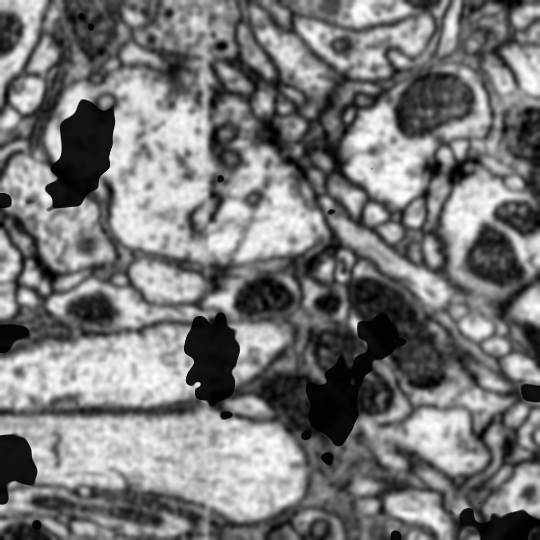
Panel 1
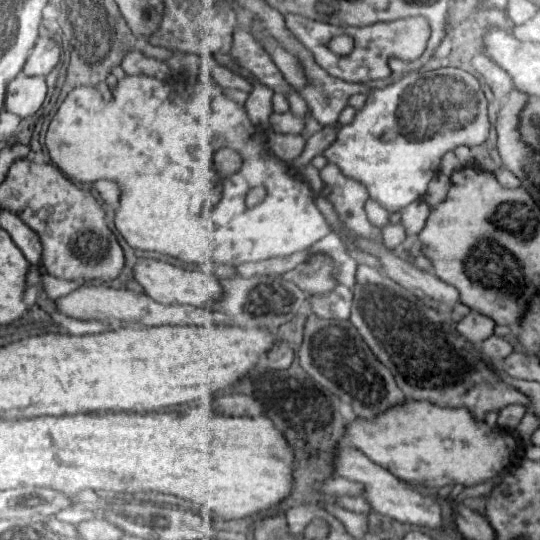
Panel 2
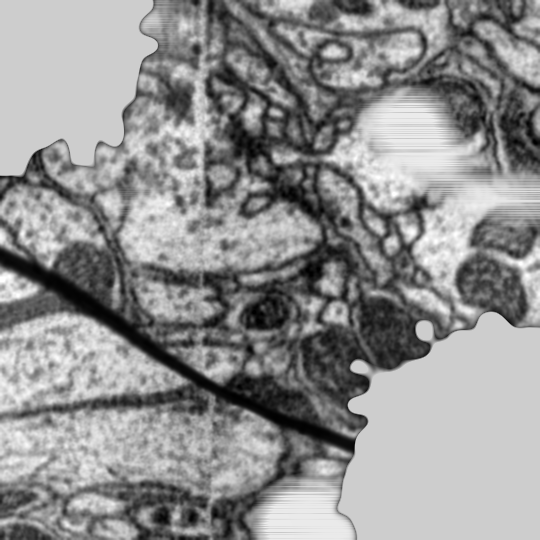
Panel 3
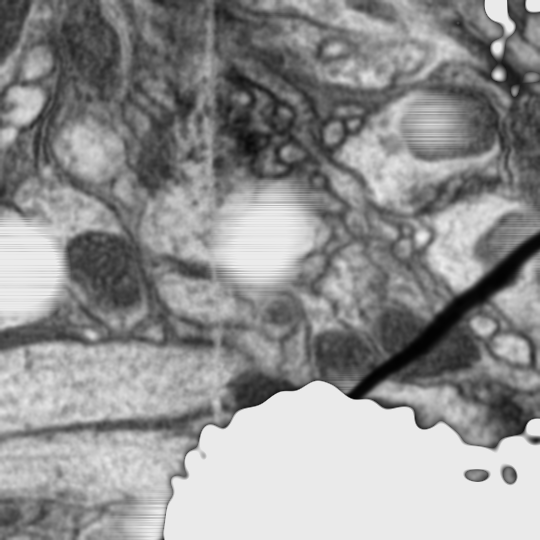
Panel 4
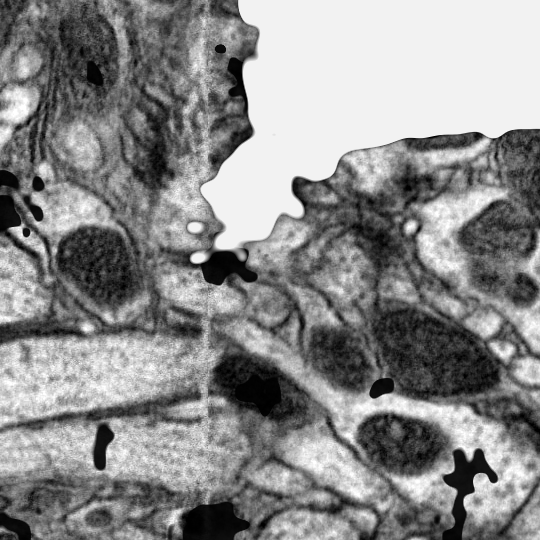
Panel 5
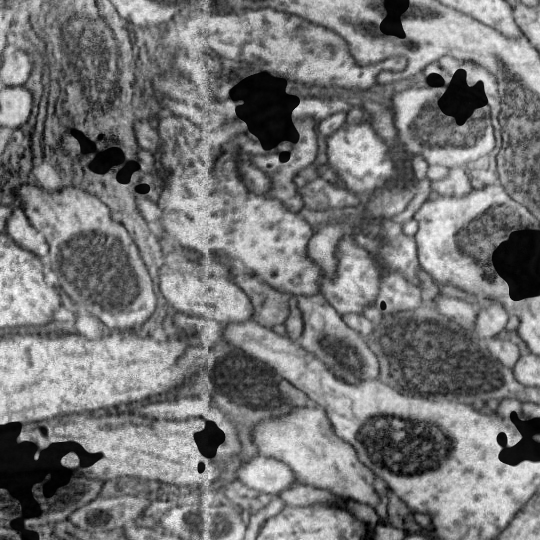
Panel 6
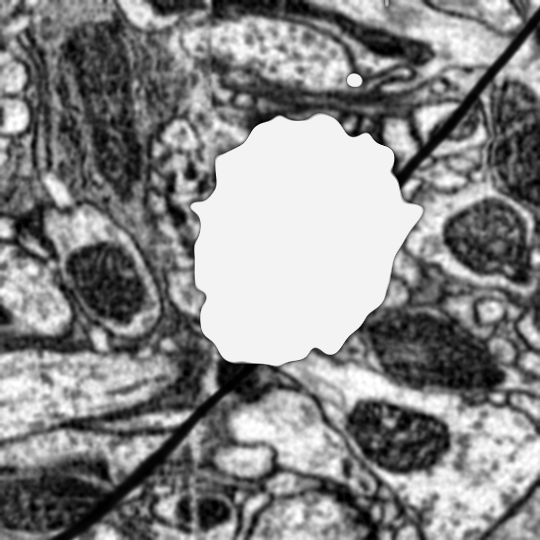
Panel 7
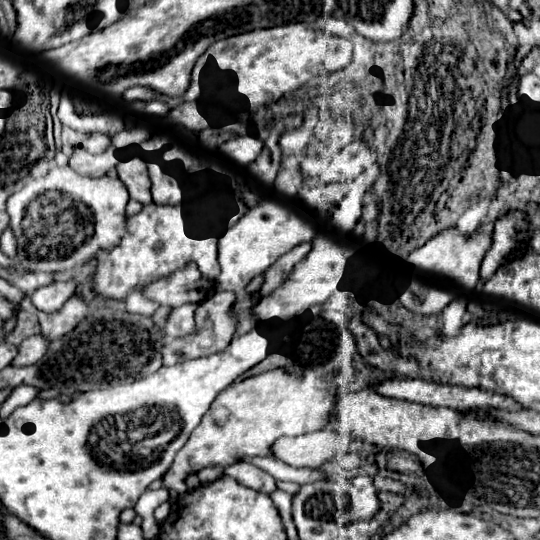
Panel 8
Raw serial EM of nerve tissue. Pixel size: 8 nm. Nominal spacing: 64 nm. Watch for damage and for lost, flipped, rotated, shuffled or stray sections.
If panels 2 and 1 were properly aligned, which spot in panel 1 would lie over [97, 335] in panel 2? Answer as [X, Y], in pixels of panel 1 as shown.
[97, 335]

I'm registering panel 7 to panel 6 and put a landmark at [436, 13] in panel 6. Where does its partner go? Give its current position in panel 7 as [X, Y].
[444, 21]

